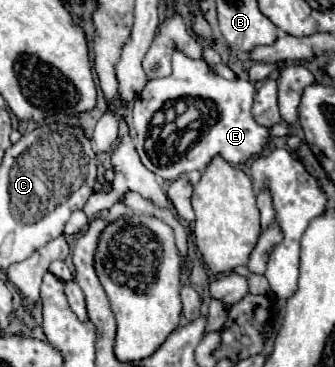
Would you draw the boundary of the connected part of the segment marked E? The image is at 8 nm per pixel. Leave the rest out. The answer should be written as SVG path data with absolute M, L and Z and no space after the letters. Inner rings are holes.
M182 52L172 54L172 74L166 78L150 80L142 96L136 98L132 108L132 124L134 124L134 144L140 154L142 164L152 170L156 176L164 180L176 180L186 172L192 170L204 170L208 162L220 154L230 164L242 164L254 156L260 156L268 150L270 144L270 130L266 126L260 126L252 118L252 98L254 98L254 84L242 78L226 80L210 72L208 64L204 60L190 60ZM180 98L202 98L212 100L218 108L218 120L212 126L202 126L198 130L182 130L172 132L166 138L154 138L150 134L150 120L152 116L168 102L168 100L180 100Z

